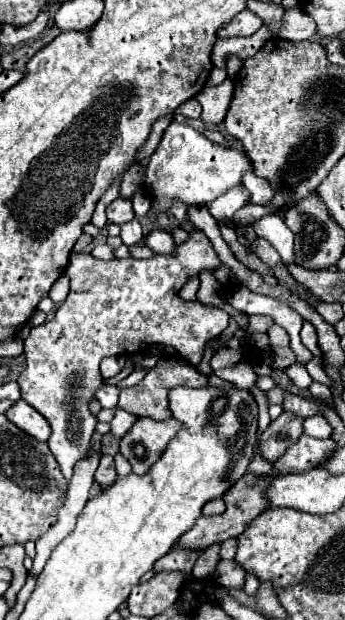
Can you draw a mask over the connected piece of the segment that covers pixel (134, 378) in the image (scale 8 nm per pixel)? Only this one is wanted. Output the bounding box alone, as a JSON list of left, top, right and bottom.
[117,368,147,389]

